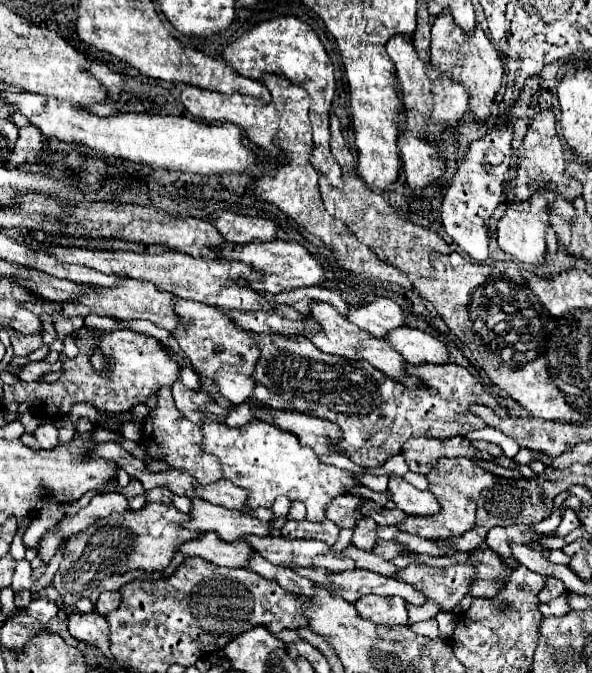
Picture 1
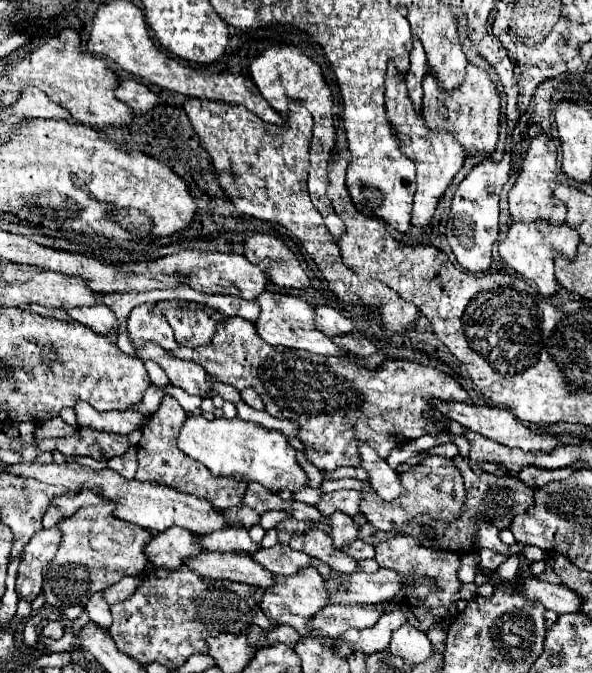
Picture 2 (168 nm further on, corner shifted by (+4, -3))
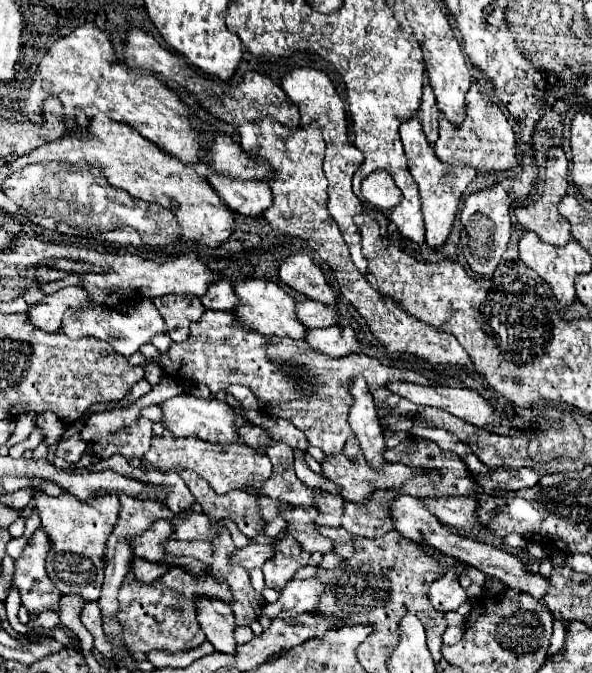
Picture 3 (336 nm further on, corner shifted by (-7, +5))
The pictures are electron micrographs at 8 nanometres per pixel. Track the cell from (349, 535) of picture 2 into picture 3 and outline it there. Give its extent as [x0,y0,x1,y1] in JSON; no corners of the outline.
[313,491,343,527]

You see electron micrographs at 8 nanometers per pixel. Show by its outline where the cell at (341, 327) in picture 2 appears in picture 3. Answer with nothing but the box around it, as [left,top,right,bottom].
[295,301,335,329]

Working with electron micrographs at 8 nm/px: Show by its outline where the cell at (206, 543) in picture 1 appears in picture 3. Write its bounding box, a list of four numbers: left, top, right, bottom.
[131,519,173,561]

